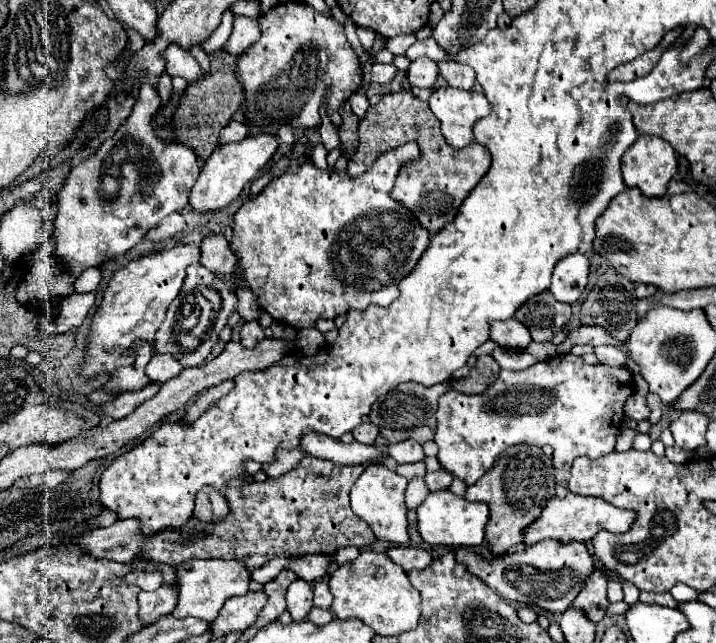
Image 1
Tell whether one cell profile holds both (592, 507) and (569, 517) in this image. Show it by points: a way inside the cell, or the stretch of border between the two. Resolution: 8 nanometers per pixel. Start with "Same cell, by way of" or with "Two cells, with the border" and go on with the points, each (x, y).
Same cell, by way of (581, 517)

